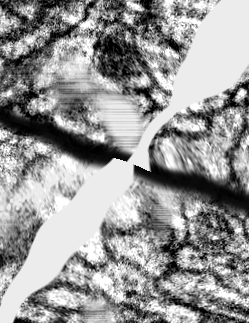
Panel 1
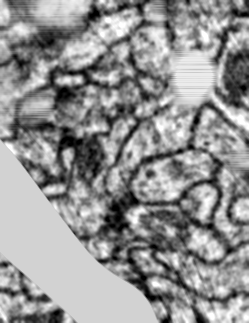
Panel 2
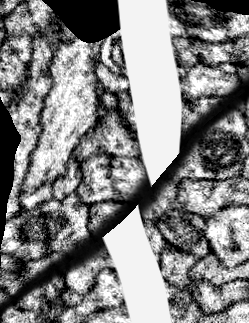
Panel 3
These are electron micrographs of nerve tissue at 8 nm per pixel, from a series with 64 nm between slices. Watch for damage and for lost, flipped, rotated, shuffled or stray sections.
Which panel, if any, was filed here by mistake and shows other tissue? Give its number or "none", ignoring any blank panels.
none

